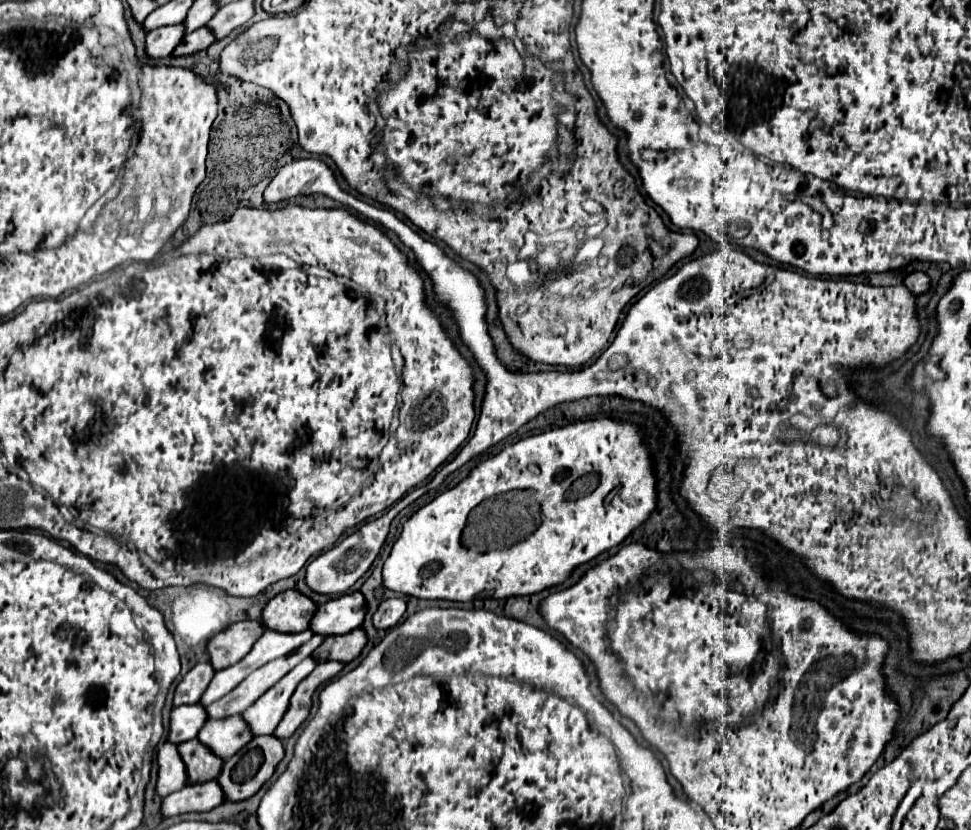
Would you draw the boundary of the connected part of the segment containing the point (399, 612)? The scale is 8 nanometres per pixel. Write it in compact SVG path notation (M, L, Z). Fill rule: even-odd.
M401 597L385 599L385 601L379 605L377 613L373 615L373 625L375 625L377 629L391 629L391 627L395 627L395 625L401 621L405 609L407 609L407 603L405 603Z

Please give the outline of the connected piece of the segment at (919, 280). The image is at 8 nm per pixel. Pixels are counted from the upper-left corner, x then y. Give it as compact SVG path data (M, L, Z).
M913 271L905 277L903 285L913 293L913 295L921 295L929 289L929 277L923 271Z

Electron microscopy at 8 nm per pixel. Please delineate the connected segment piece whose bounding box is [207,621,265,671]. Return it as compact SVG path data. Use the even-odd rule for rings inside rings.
M239 621L229 625L225 633L217 633L217 637L207 645L215 671L241 661L251 651L251 645L263 635L265 627L261 625L261 621Z

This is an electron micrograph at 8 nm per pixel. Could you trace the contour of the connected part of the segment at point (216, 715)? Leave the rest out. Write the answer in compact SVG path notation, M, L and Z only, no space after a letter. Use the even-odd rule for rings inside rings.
M313 635L305 645L301 645L301 649L257 669L257 673L241 681L241 685L237 685L233 693L227 693L225 697L221 697L221 701L215 701L213 705L207 707L209 719L221 719L221 717L243 713L245 709L249 709L265 691L269 691L279 679L283 679L297 663L309 657L323 641L325 641L325 635Z

